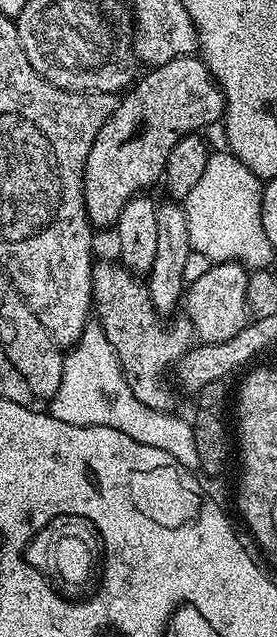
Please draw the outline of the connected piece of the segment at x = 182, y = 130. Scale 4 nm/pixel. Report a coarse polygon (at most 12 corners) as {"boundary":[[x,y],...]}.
{"boundary":[[203,57],[151,67],[84,165],[93,227],[165,177],[174,144],[217,125]]}

